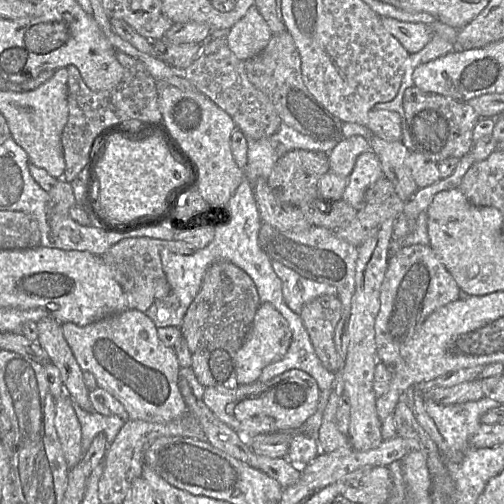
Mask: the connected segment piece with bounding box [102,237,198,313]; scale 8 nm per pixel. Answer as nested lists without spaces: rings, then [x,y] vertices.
[[[149,237],[125,238],[111,246],[104,260],[127,280],[127,309],[146,313],[152,305],[161,305],[171,311],[179,308],[179,299],[171,293],[163,270],[160,253],[168,249],[176,254],[190,255],[198,251],[192,245],[181,240],[161,240]]]

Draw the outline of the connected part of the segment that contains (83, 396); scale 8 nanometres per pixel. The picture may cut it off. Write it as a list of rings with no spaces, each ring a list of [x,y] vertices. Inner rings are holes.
[[[47,315],[36,323],[36,327],[38,343],[47,353],[50,362],[59,370],[61,380],[72,401],[82,409],[92,411],[83,370],[64,338],[62,325],[51,315]]]

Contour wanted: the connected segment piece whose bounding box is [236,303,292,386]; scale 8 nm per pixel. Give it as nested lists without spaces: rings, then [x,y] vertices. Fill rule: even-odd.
[[[260,303],[250,331],[237,352],[236,376],[239,386],[258,381],[263,369],[283,358],[291,343],[292,333],[286,319],[269,303]]]

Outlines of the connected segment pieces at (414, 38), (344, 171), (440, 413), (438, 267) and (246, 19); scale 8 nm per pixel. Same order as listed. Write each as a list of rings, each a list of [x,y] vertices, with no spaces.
[[[381,17],[382,25],[392,34],[409,54],[420,51],[432,37],[431,24],[403,22],[394,18]]]
[[[354,135],[343,138],[328,153],[330,170],[348,179],[353,171],[357,157],[362,153],[370,151],[372,151],[372,149],[368,140],[362,136]]]
[[[486,395],[476,401],[451,405],[424,400],[426,413],[434,421],[447,446],[462,453],[472,448],[469,439],[482,424],[482,415],[498,405]]]
[[[403,245],[391,253],[387,270],[380,289],[380,309],[375,320],[375,343],[377,359],[394,368],[400,363],[400,350],[405,341],[421,326],[425,319],[439,308],[460,298],[461,289],[457,282],[439,260],[430,245]]]
[[[256,7],[248,9],[227,35],[229,48],[241,61],[250,60],[260,54],[269,44],[273,34]]]

